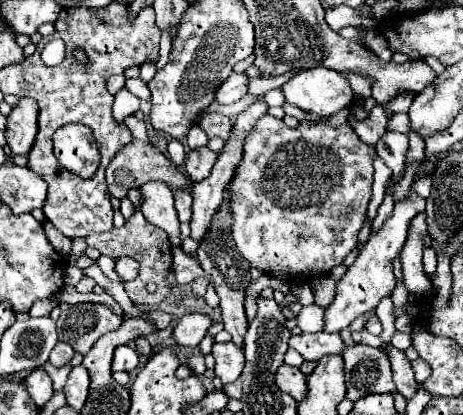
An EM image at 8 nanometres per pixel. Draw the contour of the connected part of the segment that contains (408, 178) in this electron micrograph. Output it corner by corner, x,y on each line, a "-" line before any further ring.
410,162
410,164
406,166
404,178
402,178
402,180
400,180
400,184
396,186
396,192
394,192
394,200
404,200
408,197
408,194
410,192
410,186
412,184
414,174
418,166
418,163
412,162

